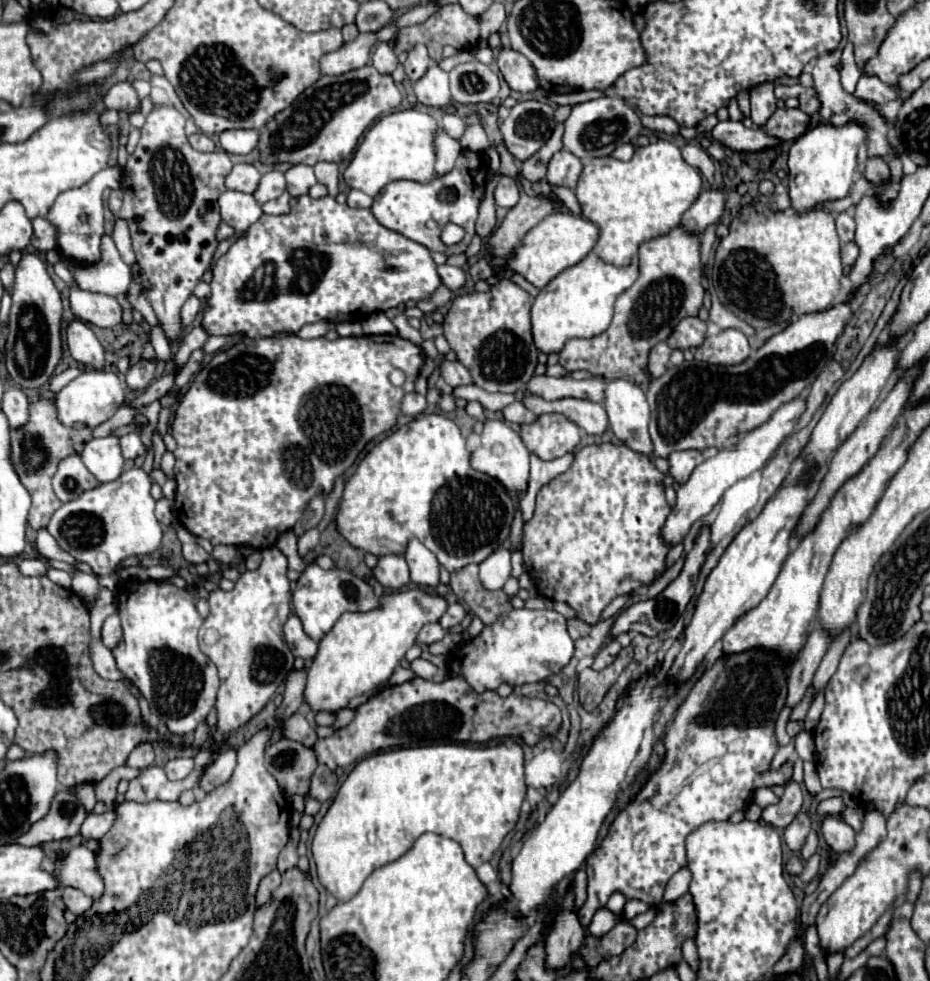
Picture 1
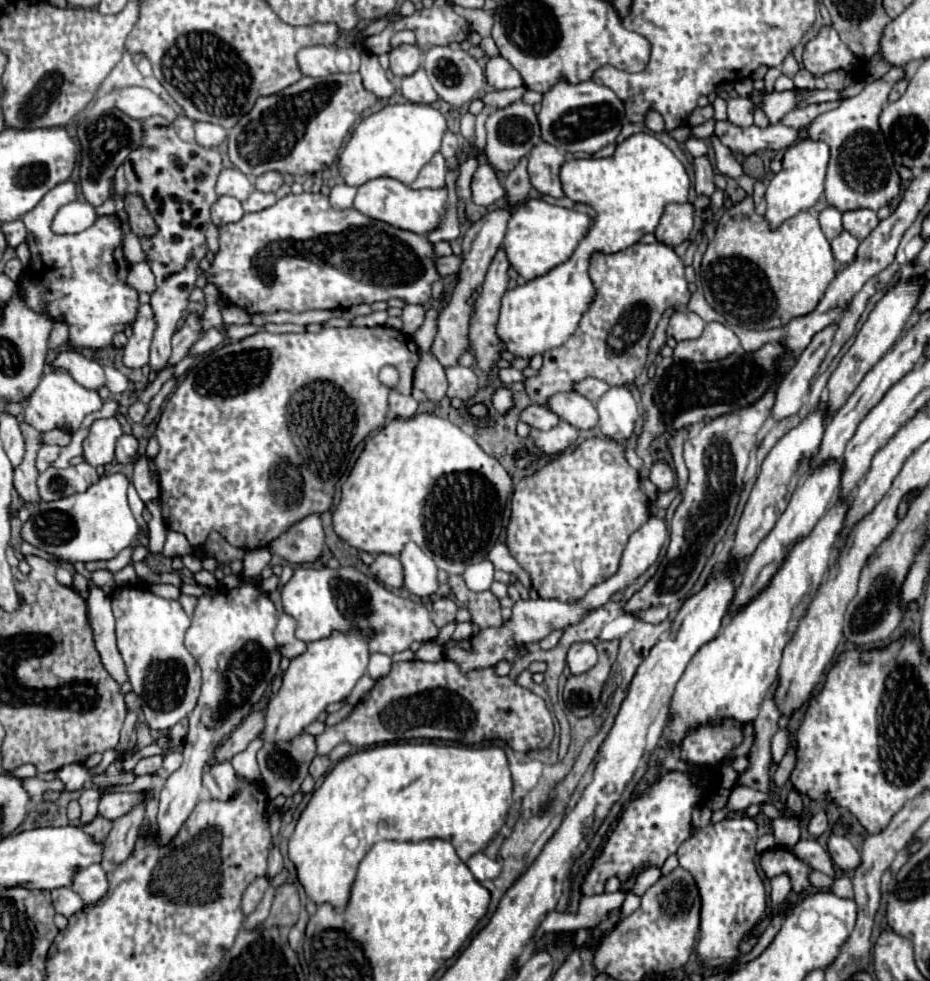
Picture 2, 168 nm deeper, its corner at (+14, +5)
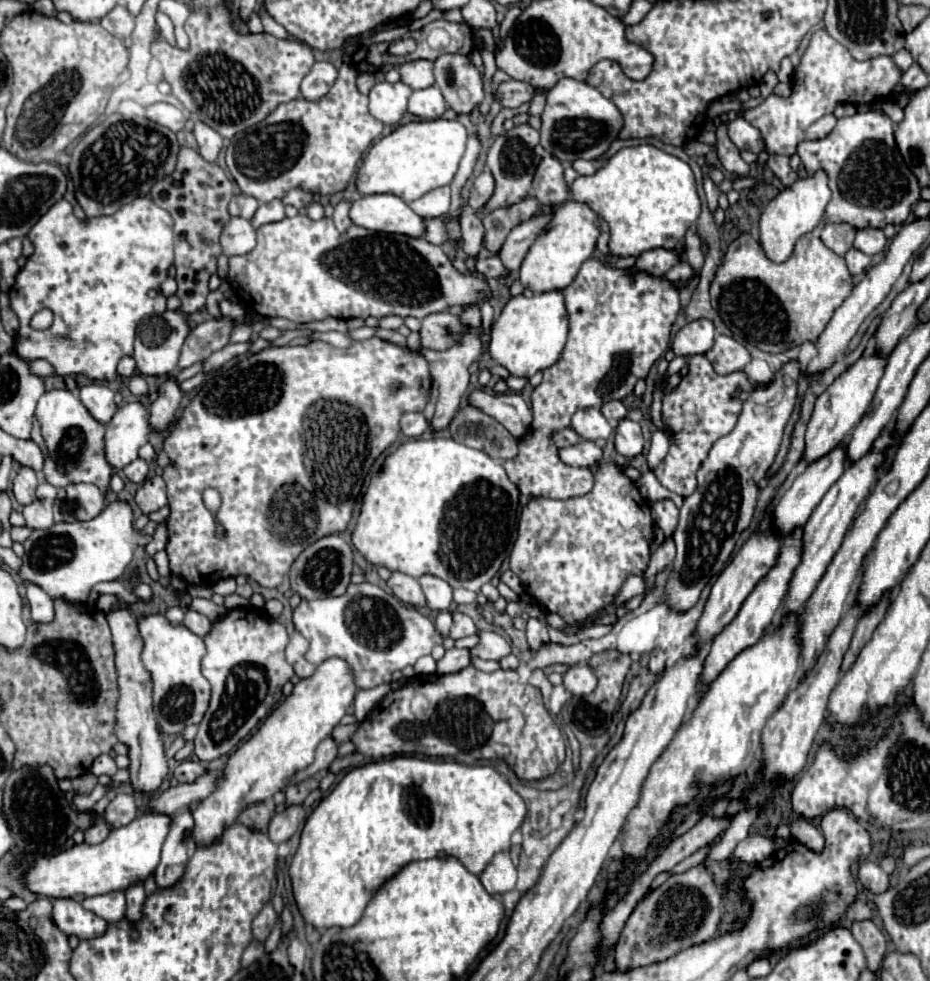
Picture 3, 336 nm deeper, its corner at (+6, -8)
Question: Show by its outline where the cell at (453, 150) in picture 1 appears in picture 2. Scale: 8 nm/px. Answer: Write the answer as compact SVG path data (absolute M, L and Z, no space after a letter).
M436 152L430 164L422 168L418 178L412 182L412 188L442 188L446 176L446 158L442 152Z

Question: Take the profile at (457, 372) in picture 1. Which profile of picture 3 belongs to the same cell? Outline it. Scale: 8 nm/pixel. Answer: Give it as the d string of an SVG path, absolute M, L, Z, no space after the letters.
M482 389L472 391L470 403L480 407L484 413L502 423L516 439L522 437L532 421L532 409L520 397L520 393L504 393L504 395L488 395Z

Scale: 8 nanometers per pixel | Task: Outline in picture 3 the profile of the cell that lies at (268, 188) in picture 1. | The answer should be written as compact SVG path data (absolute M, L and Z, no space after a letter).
M292 189L286 193L286 197L282 201L284 201L284 205L294 205L296 209L302 209L312 201L312 195L304 193L302 189Z

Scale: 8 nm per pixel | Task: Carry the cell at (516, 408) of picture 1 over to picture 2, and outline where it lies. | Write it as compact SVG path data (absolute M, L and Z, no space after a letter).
M530 404L528 408L524 408L520 412L520 420L530 424L532 428L540 428L540 430L548 430L560 422L560 418L556 414L552 414L546 406L540 406L540 404Z

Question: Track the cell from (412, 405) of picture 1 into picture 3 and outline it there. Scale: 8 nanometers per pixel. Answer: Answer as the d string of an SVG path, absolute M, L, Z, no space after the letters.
M406 413L402 415L400 419L400 429L406 437L412 437L412 439L418 439L424 435L424 431L428 429L428 421L422 413Z

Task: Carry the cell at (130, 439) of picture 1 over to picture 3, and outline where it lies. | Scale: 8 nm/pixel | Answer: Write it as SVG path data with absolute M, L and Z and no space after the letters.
M136 459L124 467L124 473L132 483L144 483L148 477L148 463L144 459Z

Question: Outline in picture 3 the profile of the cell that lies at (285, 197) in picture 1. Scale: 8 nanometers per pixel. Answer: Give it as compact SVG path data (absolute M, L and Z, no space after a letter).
M274 199L270 203L264 203L258 207L258 211L254 213L252 217L252 227L258 229L266 223L276 223L276 221L282 221L286 215L284 215L284 205L280 199Z

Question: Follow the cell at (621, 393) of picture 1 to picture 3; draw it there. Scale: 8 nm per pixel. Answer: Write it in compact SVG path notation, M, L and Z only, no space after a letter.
M622 419L618 423L616 435L614 435L614 445L616 445L616 451L622 453L624 457L628 457L628 459L636 457L644 447L644 437L642 437L640 425L630 419Z

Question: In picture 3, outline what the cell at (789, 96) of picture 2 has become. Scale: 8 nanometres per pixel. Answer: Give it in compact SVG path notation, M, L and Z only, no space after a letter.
M822 29L812 35L808 49L800 57L800 65L794 69L792 93L788 97L768 95L762 101L762 105L744 109L738 115L750 121L756 129L760 129L766 143L766 151L770 155L792 157L796 153L798 143L804 141L804 131L826 113L832 113L838 103L864 105L864 103L892 97L898 103L898 107L904 109L912 93L900 93L900 95L894 93L900 77L902 77L902 71L894 65L892 57L882 55L870 61L856 61L852 59L846 47L842 47Z

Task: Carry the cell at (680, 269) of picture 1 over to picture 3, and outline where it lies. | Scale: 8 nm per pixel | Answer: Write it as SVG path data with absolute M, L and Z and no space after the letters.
M588 259L572 285L562 289L566 311L568 311L568 341L560 359L544 369L542 383L532 391L532 413L534 419L530 429L518 439L518 455L514 459L504 461L504 469L512 483L520 489L526 497L548 497L548 499L570 499L578 495L586 495L592 485L594 477L590 469L570 467L560 461L558 447L554 445L554 433L570 427L570 419L574 411L584 407L602 407L606 401L624 399L632 393L638 379L644 379L650 367L664 355L670 341L672 323L680 311L680 291L660 277L652 277L648 273L630 275L626 269L612 269L606 263L596 259Z

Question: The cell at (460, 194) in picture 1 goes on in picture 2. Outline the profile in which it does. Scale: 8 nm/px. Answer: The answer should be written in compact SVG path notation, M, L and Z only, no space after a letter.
M376 178L358 188L358 194L354 198L354 208L374 220L382 220L390 226L410 230L420 236L428 236L440 226L448 210L448 190L446 188L414 190L394 178Z

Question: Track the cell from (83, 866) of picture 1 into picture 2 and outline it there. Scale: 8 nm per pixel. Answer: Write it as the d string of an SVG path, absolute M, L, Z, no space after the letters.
M90 864L90 868L80 868L72 880L72 890L86 902L86 904L94 904L98 902L106 890L108 890L108 882L106 882L106 872L102 872L100 864Z

